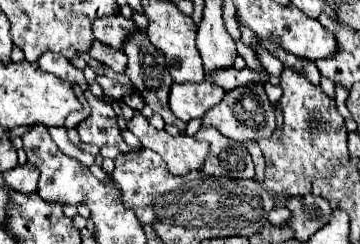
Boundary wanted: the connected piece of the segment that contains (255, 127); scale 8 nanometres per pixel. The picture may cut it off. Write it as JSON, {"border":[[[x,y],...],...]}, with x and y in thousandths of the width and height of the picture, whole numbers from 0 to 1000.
{"border":[[[694,344],[694,352],[672,352],[672,361],[628,377],[622,410],[567,467],[561,516],[594,516],[611,533],[617,557],[628,557],[639,574],[689,582],[689,574],[744,566],[756,549],[756,533],[767,525],[767,500],[761,500],[756,426],[750,426],[733,361]]]}

